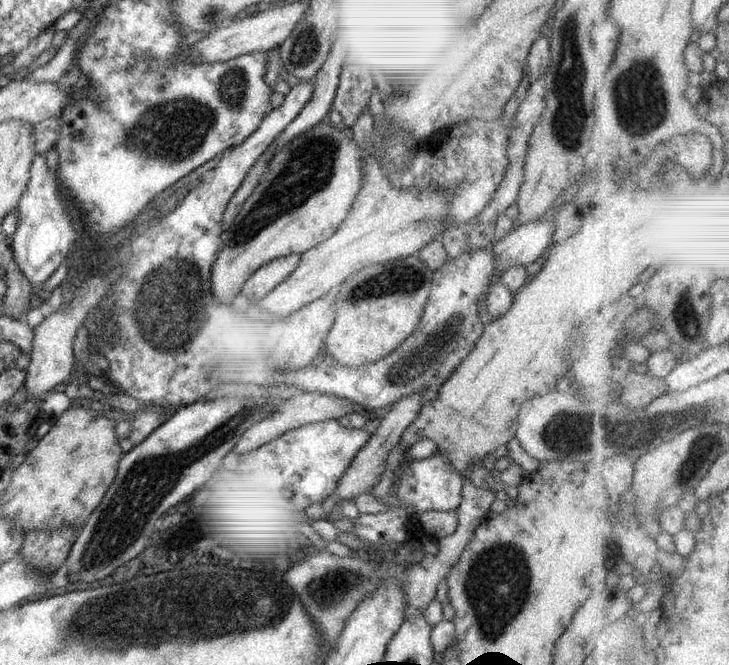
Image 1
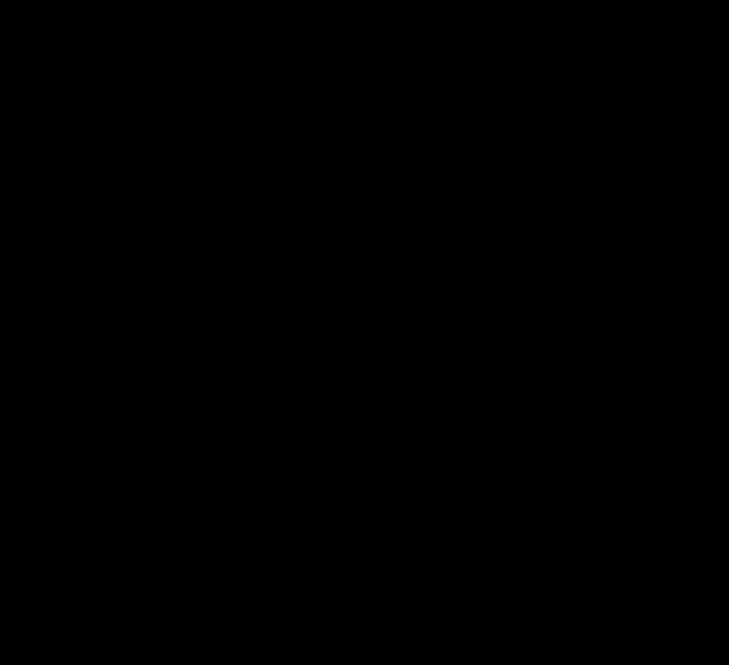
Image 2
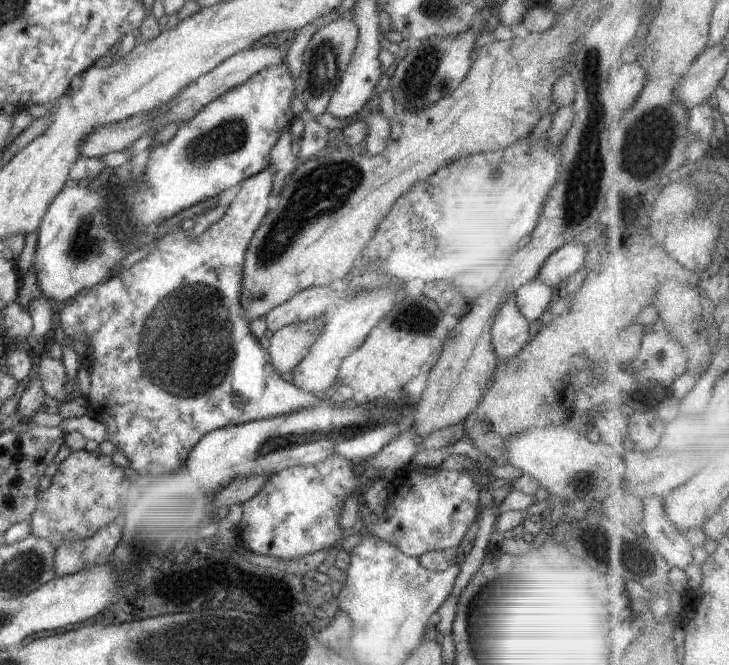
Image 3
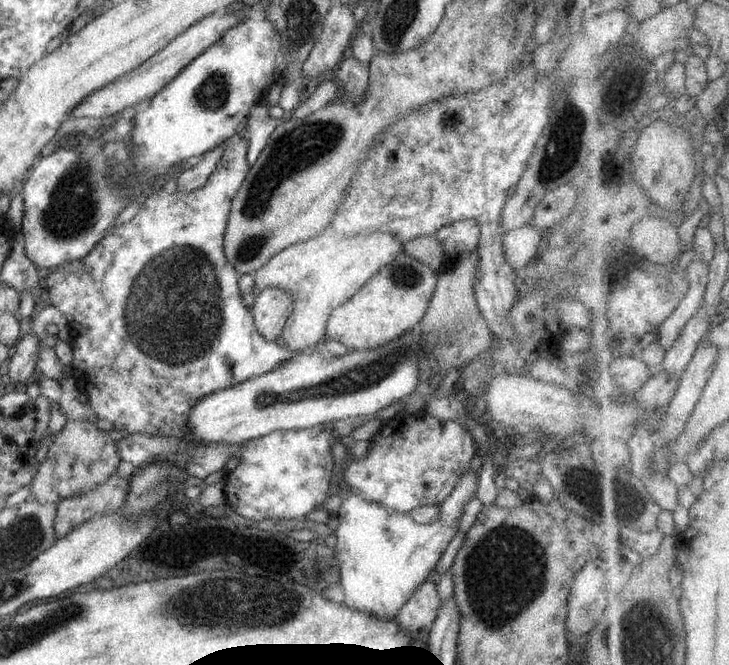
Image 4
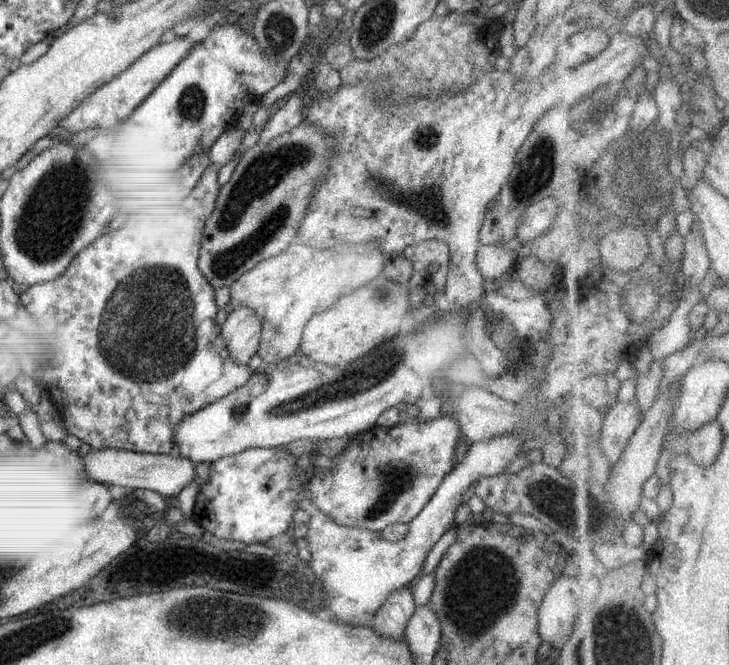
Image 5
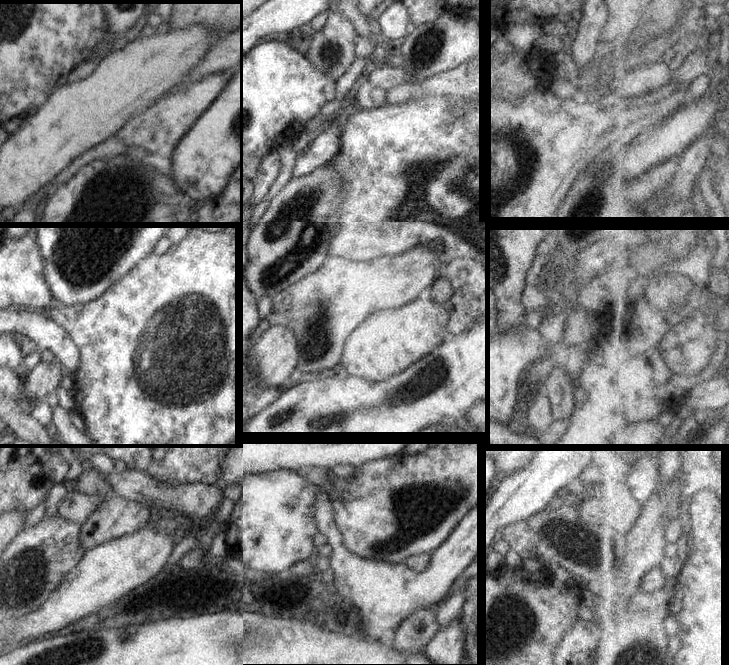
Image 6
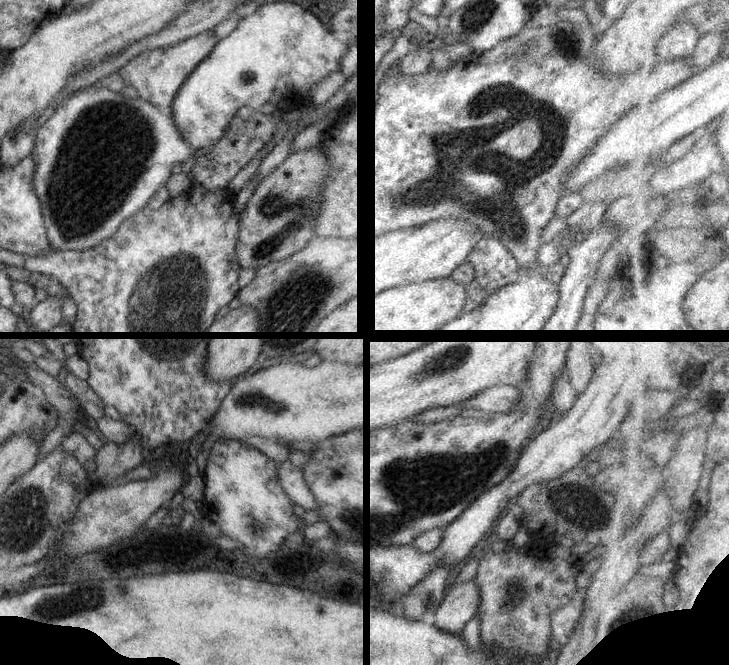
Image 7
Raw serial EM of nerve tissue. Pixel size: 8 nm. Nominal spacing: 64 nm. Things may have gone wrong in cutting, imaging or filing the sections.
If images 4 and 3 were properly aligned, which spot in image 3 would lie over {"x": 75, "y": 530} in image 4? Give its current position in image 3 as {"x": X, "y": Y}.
{"x": 81, "y": 563}

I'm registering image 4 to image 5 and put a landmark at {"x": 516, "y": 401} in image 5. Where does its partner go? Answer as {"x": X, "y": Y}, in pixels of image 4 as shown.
{"x": 543, "y": 385}

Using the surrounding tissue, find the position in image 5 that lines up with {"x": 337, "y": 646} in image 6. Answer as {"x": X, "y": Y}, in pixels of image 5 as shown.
{"x": 317, "y": 621}

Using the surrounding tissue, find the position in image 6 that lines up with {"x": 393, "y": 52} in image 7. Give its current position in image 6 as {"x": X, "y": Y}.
{"x": 355, "y": 78}

